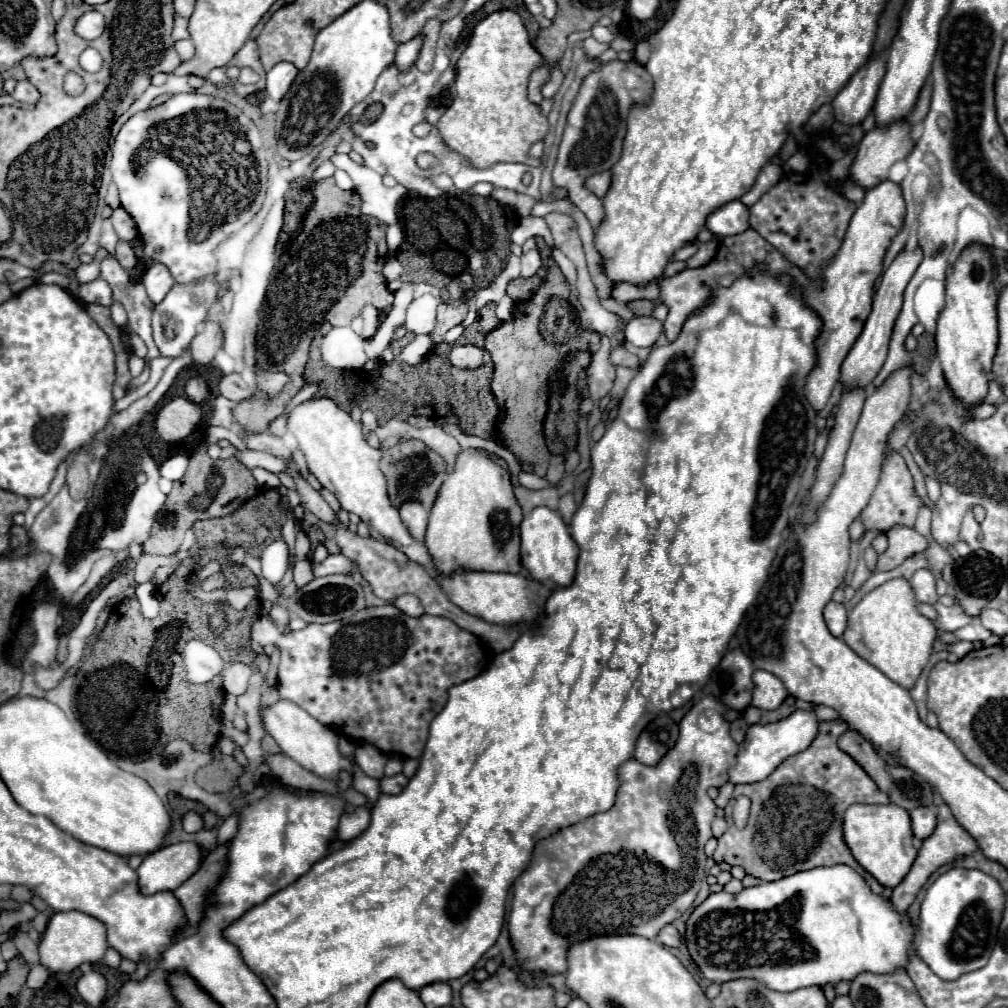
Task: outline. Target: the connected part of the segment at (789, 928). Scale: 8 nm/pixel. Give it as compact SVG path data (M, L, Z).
M835 864L835 866L821 866L821 868L811 868L811 870L803 870L791 876L785 876L781 880L775 882L763 882L759 886L753 888L743 888L743 892L739 894L727 894L727 892L717 892L711 894L701 906L695 908L695 912L691 914L691 918L687 920L687 934L685 934L685 942L689 948L689 954L693 956L695 964L699 966L699 970L703 972L703 976L707 980L717 980L717 982L727 982L727 980L735 980L735 978L755 978L759 982L763 982L767 988L777 990L777 992L793 992L799 988L809 988L809 986L835 986L841 980L851 982L855 980L855 976L863 974L863 972L873 972L873 974L891 974L897 972L901 968L907 966L909 962L909 950L913 946L917 928L913 926L911 918L907 912L897 912L897 908L891 904L889 898L883 898L881 894L873 894L873 890L869 888L867 880L853 870L847 864Z

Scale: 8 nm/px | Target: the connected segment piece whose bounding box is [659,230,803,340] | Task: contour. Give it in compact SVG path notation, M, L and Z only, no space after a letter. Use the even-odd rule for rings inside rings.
M745 230L743 234L735 234L735 236L723 238L721 244L719 244L717 256L707 266L695 268L695 270L685 268L683 272L679 272L673 278L659 280L659 300L661 300L661 304L665 304L669 308L667 320L663 322L663 332L665 332L667 340L675 340L677 334L679 334L679 330L681 330L681 326L683 326L683 322L687 320L687 316L695 308L699 308L701 304L707 302L709 292L711 292L711 286L729 286L735 278L739 278L757 260L759 262L765 262L773 274L789 272L793 276L793 280L803 274L803 270L799 270L797 266L793 266L791 262L787 262L783 258L783 254L779 250L775 250L767 240L763 240L755 230Z

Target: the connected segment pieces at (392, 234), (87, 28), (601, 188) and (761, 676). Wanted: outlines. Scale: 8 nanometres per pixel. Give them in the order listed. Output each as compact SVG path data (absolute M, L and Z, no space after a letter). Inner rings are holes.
M389 226L387 228L387 248L389 248L389 254L395 254L399 250L403 242L403 232L399 226Z
M85 12L75 22L75 34L83 40L95 40L105 30L105 18L99 12Z
M599 172L599 174L589 176L587 182L585 182L585 186L587 186L593 194L597 194L599 198L603 198L603 196L609 192L609 188L611 188L611 172Z
M755 670L753 674L753 700L751 706L759 710L775 710L787 698L787 690L783 682L765 670Z

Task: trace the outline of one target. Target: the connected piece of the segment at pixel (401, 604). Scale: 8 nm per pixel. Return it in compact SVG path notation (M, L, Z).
M403 594L395 600L395 606L405 612L407 616L421 616L423 614L423 606L419 604L419 598L417 596L411 596L411 594Z

